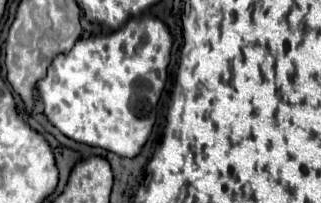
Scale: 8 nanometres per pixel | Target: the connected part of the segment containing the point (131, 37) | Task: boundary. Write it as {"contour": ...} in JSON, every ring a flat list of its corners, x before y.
{"contour":[[151,16,129,20,113,34,87,36,77,40,67,54,57,56,51,62,51,66,47,68,47,76,39,82,39,96,45,104,47,120,63,136,79,144,97,146,121,158,135,158,147,142,155,124,155,106,165,88,171,44,173,40,167,26]]}

